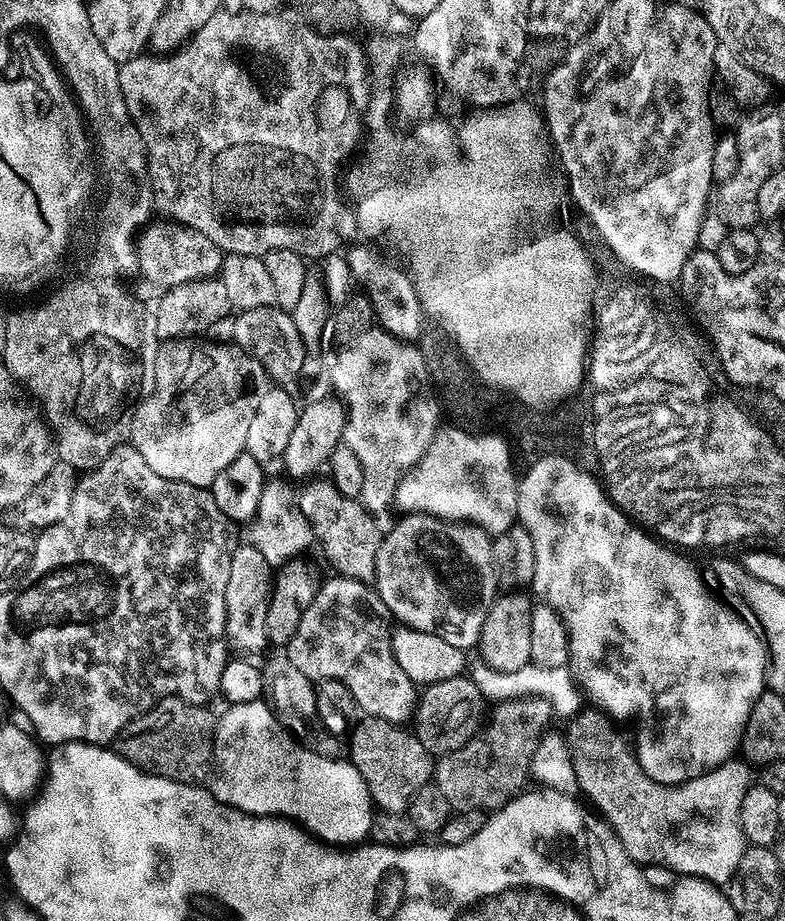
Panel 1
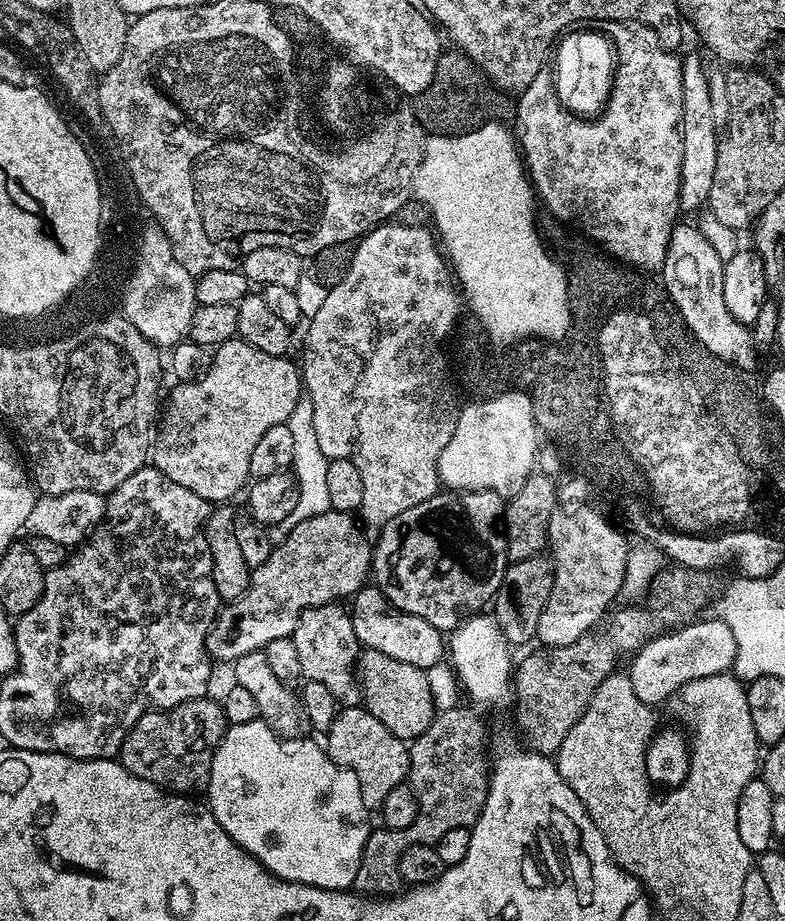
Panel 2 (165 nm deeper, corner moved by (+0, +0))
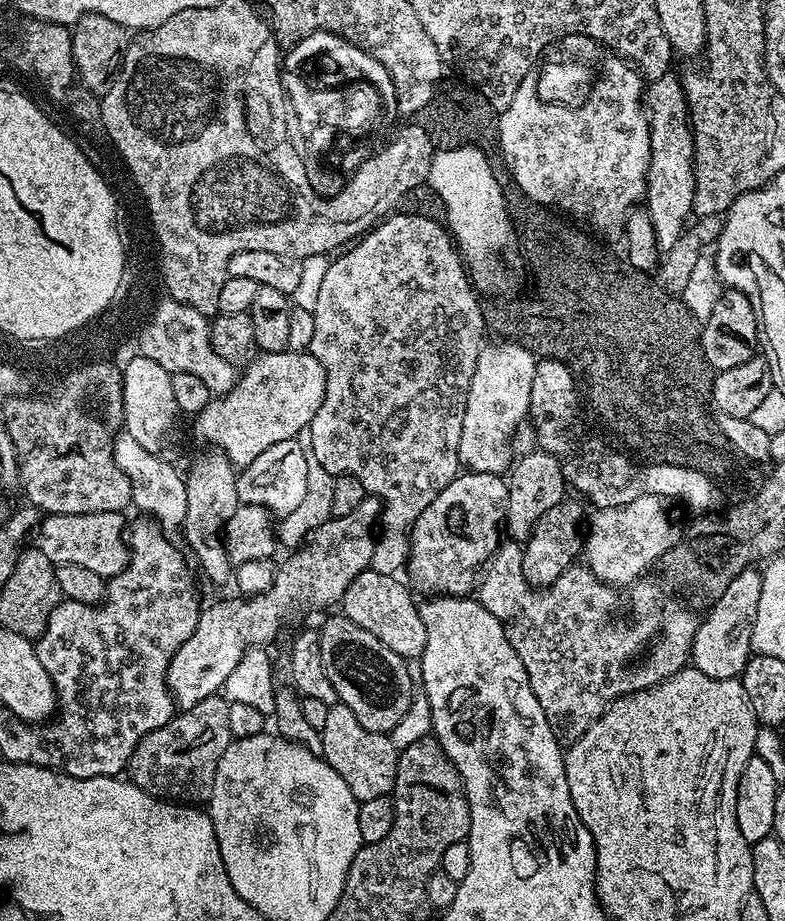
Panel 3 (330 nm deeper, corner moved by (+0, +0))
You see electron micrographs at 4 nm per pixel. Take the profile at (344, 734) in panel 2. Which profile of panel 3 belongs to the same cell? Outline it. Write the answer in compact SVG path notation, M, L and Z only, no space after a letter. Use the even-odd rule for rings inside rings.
M337 702L329 707L326 726L320 728L320 737L324 760L331 768L338 770L338 774L342 774L346 786L350 786L350 794L354 794L356 800L369 800L391 793L398 759L398 750L391 735L366 730L362 722L354 718L354 710Z

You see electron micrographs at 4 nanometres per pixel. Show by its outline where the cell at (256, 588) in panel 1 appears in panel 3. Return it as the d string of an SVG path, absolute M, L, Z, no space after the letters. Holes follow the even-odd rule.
M204 450L200 457L192 464L192 469L186 472L184 485L186 486L186 514L184 515L184 523L182 525L182 533L184 532L184 540L188 544L192 544L192 552L196 555L196 560L200 563L200 568L204 571L204 576L208 580L213 580L216 584L224 584L233 579L234 565L226 554L226 546L224 545L224 527L230 518L230 514L234 514L234 510L240 507L242 497L239 486L237 484L237 469L220 453L218 450Z

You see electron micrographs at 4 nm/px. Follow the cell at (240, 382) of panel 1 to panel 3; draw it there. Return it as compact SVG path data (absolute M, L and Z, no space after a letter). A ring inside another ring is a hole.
M260 352L252 357L251 362L243 365L236 385L230 391L212 398L203 410L195 414L196 436L208 443L205 445L220 451L232 465L241 470L270 446L287 439L297 439L314 414L318 414L318 406L322 406L325 394L326 370L322 370L322 362L318 362L318 358L314 358L311 352Z

